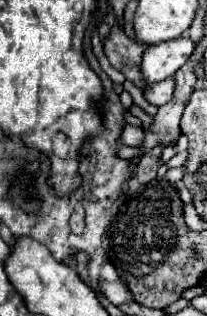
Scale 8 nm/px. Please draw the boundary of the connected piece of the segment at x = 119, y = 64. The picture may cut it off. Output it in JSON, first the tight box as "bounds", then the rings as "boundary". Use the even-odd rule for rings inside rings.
{"bounds":[105,26,145,90],"boundary":[[[115,26],[105,42],[105,54],[111,62],[111,66],[125,74],[127,80],[131,80],[137,88],[145,90],[145,78],[141,76],[141,60],[143,60],[143,46],[129,40],[125,32]]]}

